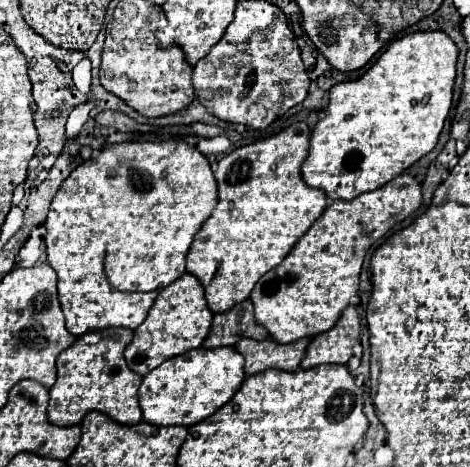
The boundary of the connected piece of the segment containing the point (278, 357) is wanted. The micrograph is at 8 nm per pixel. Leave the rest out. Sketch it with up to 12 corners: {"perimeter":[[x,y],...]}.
{"perimeter":[[310,337],[294,343],[242,339],[246,375],[270,367],[296,371]]}

